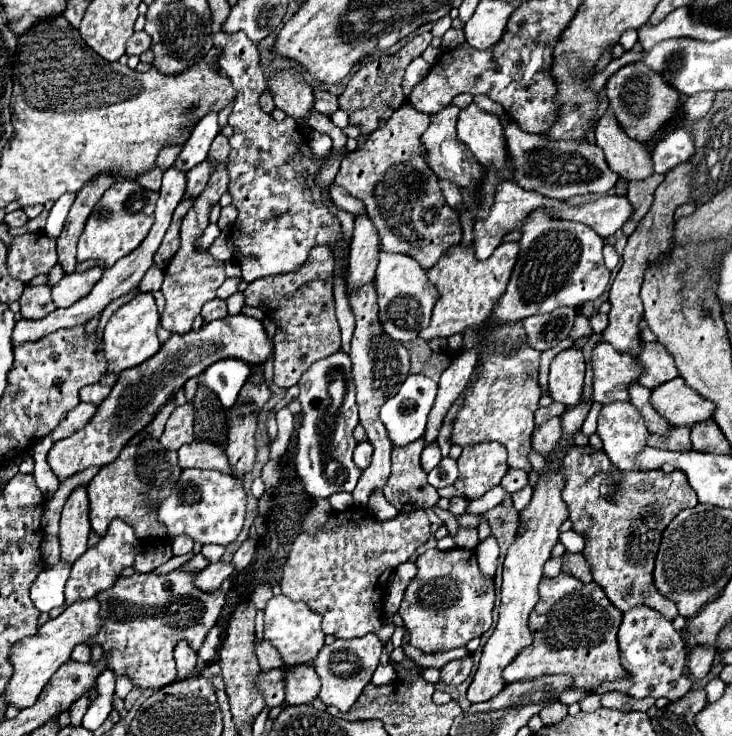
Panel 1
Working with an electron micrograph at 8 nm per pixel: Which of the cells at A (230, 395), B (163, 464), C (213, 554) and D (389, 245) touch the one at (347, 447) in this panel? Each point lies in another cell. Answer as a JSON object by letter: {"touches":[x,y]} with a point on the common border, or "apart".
{"A":"apart","B":"apart","C":"apart","D":"apart"}

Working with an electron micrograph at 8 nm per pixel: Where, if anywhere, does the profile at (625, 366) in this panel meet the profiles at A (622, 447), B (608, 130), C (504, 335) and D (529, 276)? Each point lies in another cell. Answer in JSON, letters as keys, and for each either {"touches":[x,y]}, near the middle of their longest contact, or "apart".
{"A":{"touches":[615,401]},"B":"apart","C":"apart","D":"apart"}

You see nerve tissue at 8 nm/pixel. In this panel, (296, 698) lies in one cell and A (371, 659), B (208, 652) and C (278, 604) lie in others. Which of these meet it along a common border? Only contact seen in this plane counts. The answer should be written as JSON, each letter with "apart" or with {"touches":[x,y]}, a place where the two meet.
{"A":{"touches":[319,680]},"B":"apart","C":{"touches":[296,665]}}

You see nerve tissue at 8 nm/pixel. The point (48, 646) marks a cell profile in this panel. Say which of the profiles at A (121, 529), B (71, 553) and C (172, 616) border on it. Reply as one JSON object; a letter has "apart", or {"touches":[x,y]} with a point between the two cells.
{"A":{"touches":[81,601]},"B":"apart","C":{"touches":[99,618]}}

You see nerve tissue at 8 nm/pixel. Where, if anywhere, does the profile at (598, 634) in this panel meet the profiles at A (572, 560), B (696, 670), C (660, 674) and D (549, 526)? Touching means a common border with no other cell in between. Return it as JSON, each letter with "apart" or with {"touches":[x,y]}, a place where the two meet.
{"A":{"touches":[576,577]},"B":"apart","C":{"touches":[619,660]},"D":{"touches":[530,631]}}

